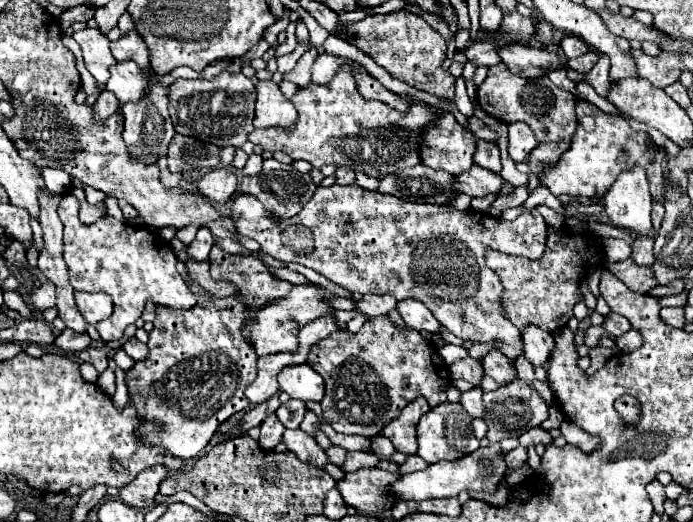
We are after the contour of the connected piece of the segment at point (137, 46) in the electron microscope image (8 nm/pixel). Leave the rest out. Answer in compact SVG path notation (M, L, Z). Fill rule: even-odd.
M134 30L122 34L116 42L110 44L110 48L112 48L112 56L118 62L122 62L122 60L134 60L140 68L150 70L150 66L148 66L148 58L150 58L148 48L144 46L144 40L138 38L138 34Z

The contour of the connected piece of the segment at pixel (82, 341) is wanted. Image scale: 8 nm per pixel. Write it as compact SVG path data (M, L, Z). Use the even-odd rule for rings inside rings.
M64 330L64 332L56 338L54 344L56 344L60 350L64 350L64 352L80 352L80 350L86 350L86 348L92 344L92 340L90 340L88 334L78 334L78 332L74 332L74 330Z

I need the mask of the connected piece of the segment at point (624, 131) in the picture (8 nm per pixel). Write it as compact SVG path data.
M580 100L576 104L576 114L578 114L578 128L576 128L576 134L572 136L570 150L566 150L548 172L540 174L538 178L540 184L546 186L554 196L560 196L560 194L588 196L588 198L604 196L604 192L608 192L608 188L612 186L612 182L618 178L622 170L638 164L648 170L648 180L650 180L650 190L654 200L664 202L660 148L656 148L656 162L650 162L648 150L644 144L646 134L634 132L622 116L606 114L586 100L584 102Z

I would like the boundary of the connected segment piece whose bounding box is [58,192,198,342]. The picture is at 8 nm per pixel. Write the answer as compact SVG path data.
M66 192L58 204L58 216L64 224L64 260L75 291L104 292L112 296L114 314L96 324L104 342L120 340L126 326L142 316L148 300L172 310L190 310L198 304L198 298L190 292L176 270L176 254L170 242L162 240L148 228L126 224L112 216L86 226L80 222L78 210L80 202L76 196Z

